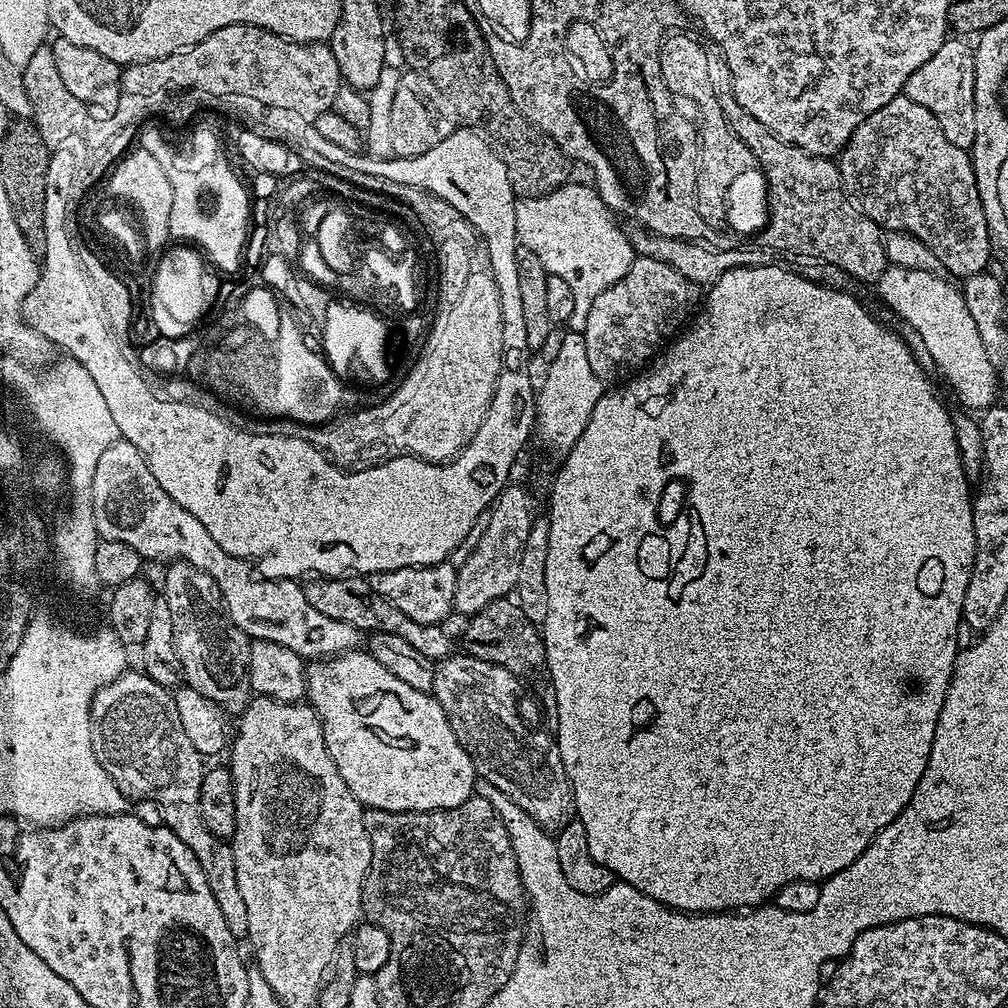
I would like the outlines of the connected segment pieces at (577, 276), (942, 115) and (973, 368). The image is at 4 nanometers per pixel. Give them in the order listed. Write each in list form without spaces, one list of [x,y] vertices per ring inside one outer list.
[[[569,182],[550,194],[522,196],[517,199],[514,222],[519,247],[534,250],[542,266],[546,266],[549,276],[562,278],[570,285],[570,290],[574,294],[574,314],[570,314],[567,327],[573,332],[583,333],[586,314],[590,314],[590,306],[594,306],[594,298],[598,298],[602,290],[614,286],[614,282],[618,282],[618,278],[622,278],[622,274],[626,274],[626,270],[630,270],[632,265],[634,253],[629,233],[627,231],[624,233],[616,225],[616,221],[618,221],[617,217],[603,204],[602,198],[591,183]]]
[[[949,38],[934,54],[934,58],[922,62],[914,74],[904,83],[903,95],[910,97],[918,106],[926,106],[938,118],[942,134],[954,142],[954,146],[968,150],[974,142],[974,70],[975,55],[960,40]]]
[[[889,264],[884,273],[874,282],[874,288],[880,295],[880,300],[897,316],[900,324],[908,324],[910,330],[914,330],[922,337],[922,342],[926,346],[930,358],[934,358],[936,363],[935,371],[941,372],[949,386],[956,394],[956,400],[961,404],[961,409],[972,414],[985,412],[987,408],[993,407],[997,403],[996,388],[998,381],[994,366],[990,366],[989,355],[986,354],[985,347],[978,334],[978,328],[967,310],[966,298],[963,297],[961,289],[956,288],[949,279],[938,274],[930,274],[930,270],[912,270],[906,266],[894,266]]]

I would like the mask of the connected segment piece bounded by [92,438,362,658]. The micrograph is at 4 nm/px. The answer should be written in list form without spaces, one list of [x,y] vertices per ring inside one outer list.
[[[126,439],[115,440],[110,447],[102,450],[102,458],[98,458],[98,467],[94,470],[92,513],[97,537],[126,542],[128,546],[134,546],[134,550],[138,550],[138,554],[145,561],[184,561],[212,575],[218,590],[221,591],[229,618],[234,626],[240,627],[252,640],[278,642],[278,646],[286,646],[286,650],[294,650],[294,654],[305,658],[338,656],[342,652],[351,652],[361,647],[361,629],[318,614],[318,610],[314,610],[314,606],[306,602],[303,587],[296,580],[265,580],[257,575],[249,561],[234,554],[226,554],[226,550],[222,550],[222,546],[218,546],[218,542],[214,542],[214,538],[206,534],[206,526],[202,526],[202,522],[198,522],[194,514],[178,506],[178,502],[174,502],[174,498],[170,498],[170,494],[166,494],[166,490],[158,486],[158,478],[154,478],[138,446],[134,446]]]

